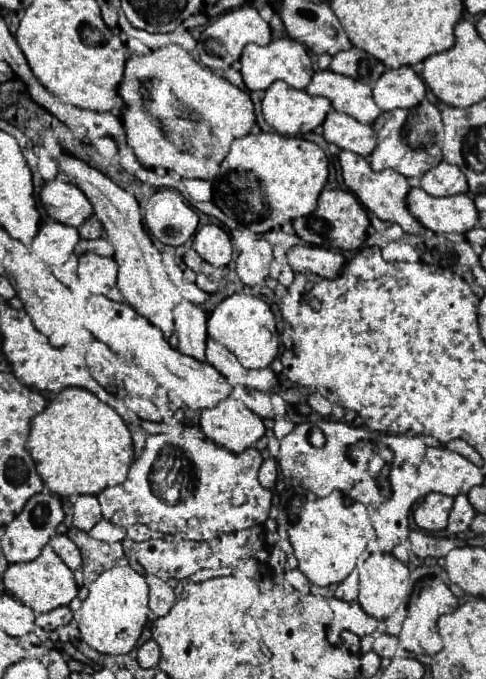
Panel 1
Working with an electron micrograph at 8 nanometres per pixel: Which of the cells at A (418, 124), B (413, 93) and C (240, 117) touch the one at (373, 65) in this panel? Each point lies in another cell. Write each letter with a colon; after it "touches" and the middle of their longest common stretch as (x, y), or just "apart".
A: apart
B: touches (379, 77)
C: apart

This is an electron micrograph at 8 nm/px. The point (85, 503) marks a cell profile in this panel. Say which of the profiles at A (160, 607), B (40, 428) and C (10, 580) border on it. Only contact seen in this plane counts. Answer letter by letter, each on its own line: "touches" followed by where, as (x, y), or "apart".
A: apart
B: touches (85, 494)
C: apart

